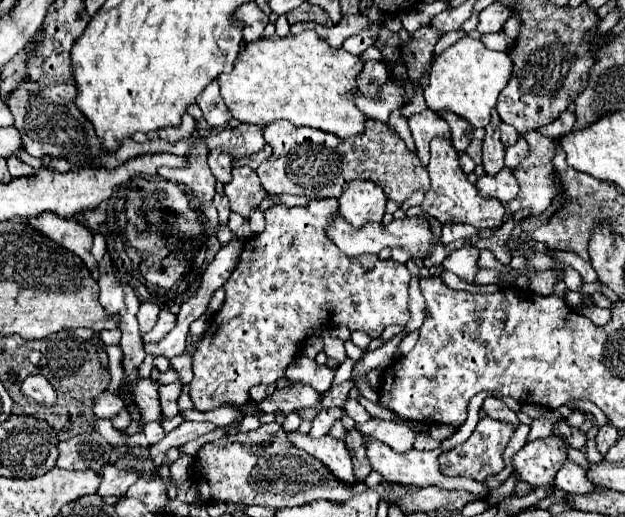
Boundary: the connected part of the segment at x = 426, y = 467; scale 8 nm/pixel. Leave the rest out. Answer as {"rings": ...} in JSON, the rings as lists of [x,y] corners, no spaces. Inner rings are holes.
{"rings":[[[365,436],[365,454],[369,454],[369,462],[371,462],[371,468],[375,472],[379,472],[387,482],[397,482],[397,484],[413,484],[413,486],[439,486],[439,488],[463,488],[467,492],[473,492],[473,494],[481,494],[485,492],[485,484],[479,484],[471,478],[449,478],[445,474],[441,474],[439,470],[439,462],[437,462],[437,456],[441,454],[441,448],[433,450],[433,452],[419,452],[419,450],[409,450],[407,454],[397,454],[393,452],[387,444],[379,442],[377,438],[373,436]]]}

